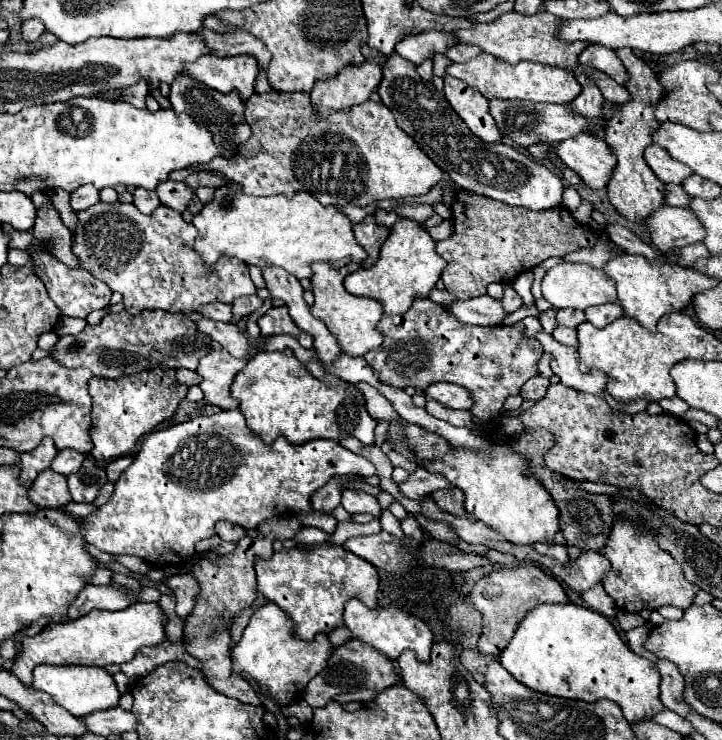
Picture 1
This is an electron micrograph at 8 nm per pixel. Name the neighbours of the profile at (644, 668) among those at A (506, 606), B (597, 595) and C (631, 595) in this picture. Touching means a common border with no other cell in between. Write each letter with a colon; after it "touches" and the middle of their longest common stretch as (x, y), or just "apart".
A: touches (524, 616)
B: touches (598, 612)
C: apart

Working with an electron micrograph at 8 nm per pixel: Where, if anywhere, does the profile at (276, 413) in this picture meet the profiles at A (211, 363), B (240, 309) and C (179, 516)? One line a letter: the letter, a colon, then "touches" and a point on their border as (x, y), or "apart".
A: touches (232, 382)
B: apart
C: touches (280, 436)

